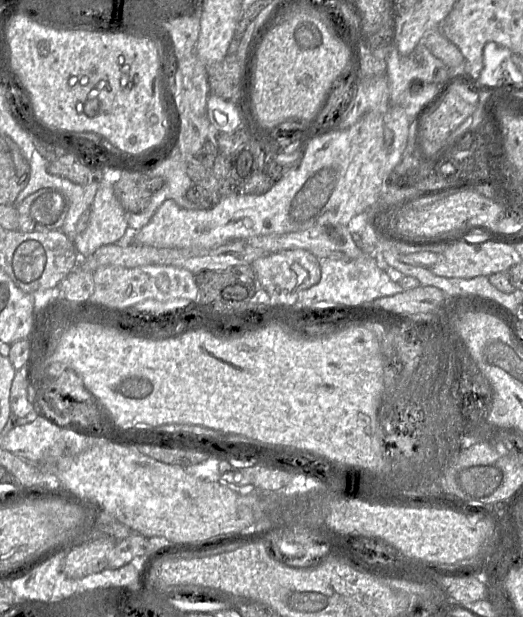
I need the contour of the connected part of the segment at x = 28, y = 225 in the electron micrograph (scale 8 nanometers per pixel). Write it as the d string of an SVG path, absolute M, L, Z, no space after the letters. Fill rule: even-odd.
M42 188L16 208L21 232L61 230L69 211L69 199L60 189Z

